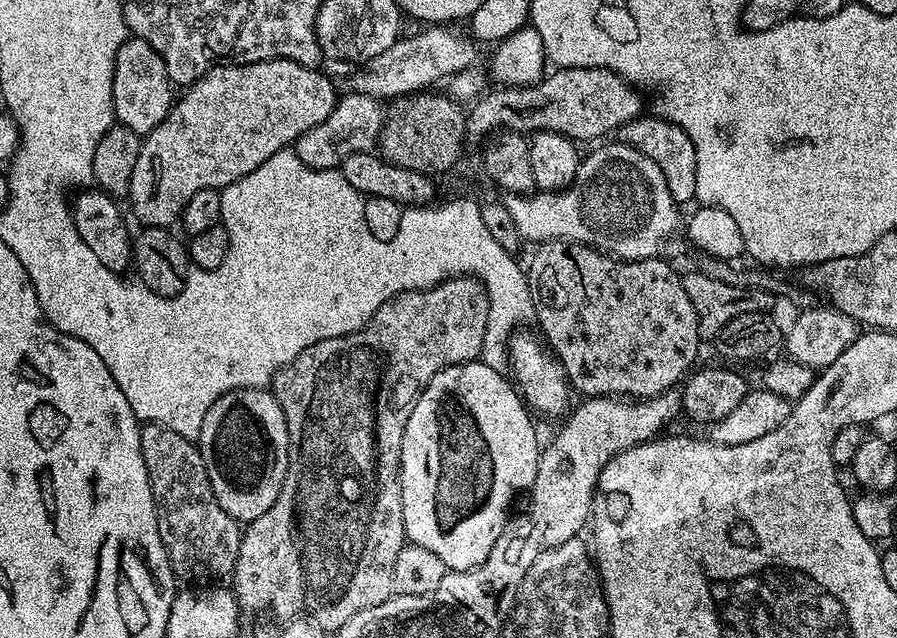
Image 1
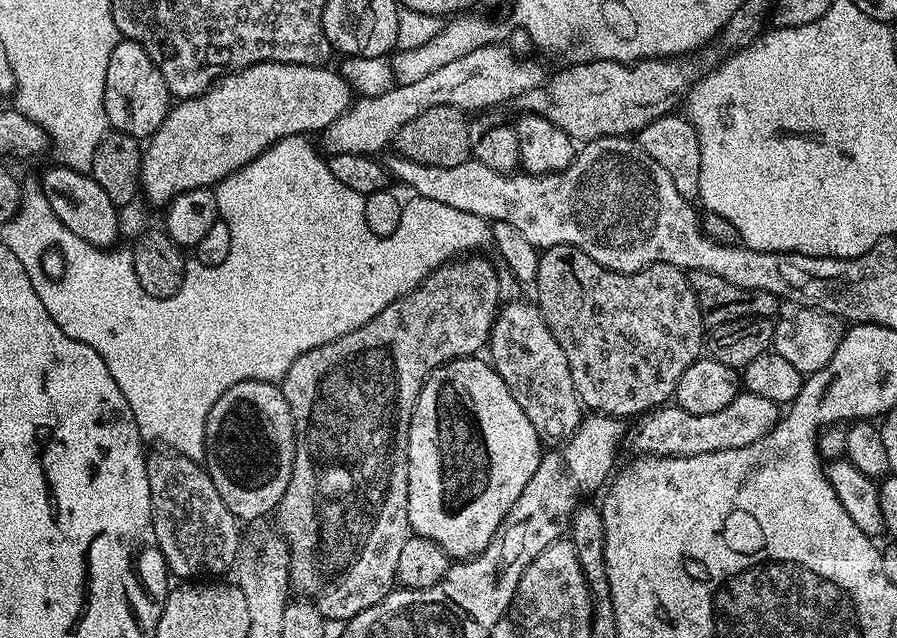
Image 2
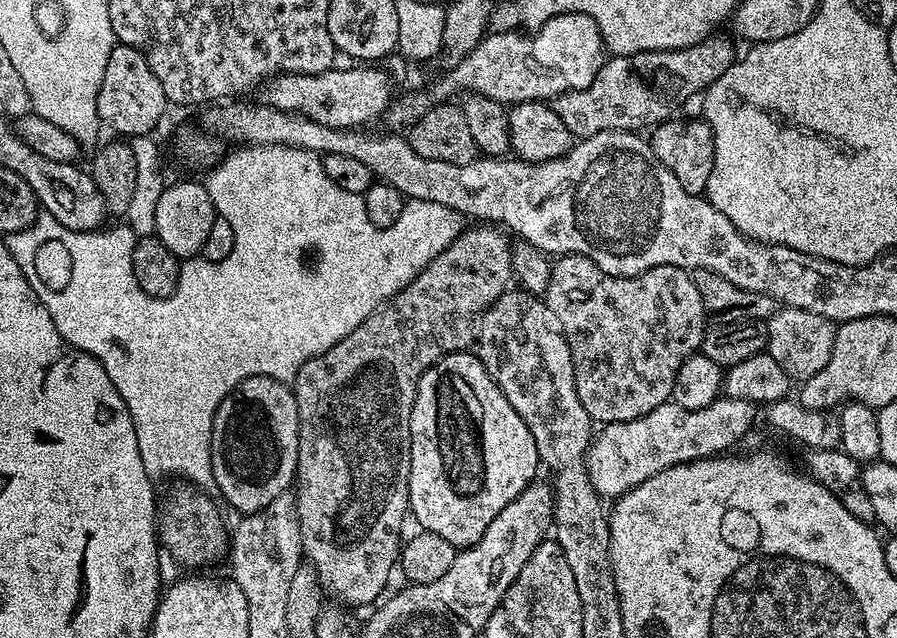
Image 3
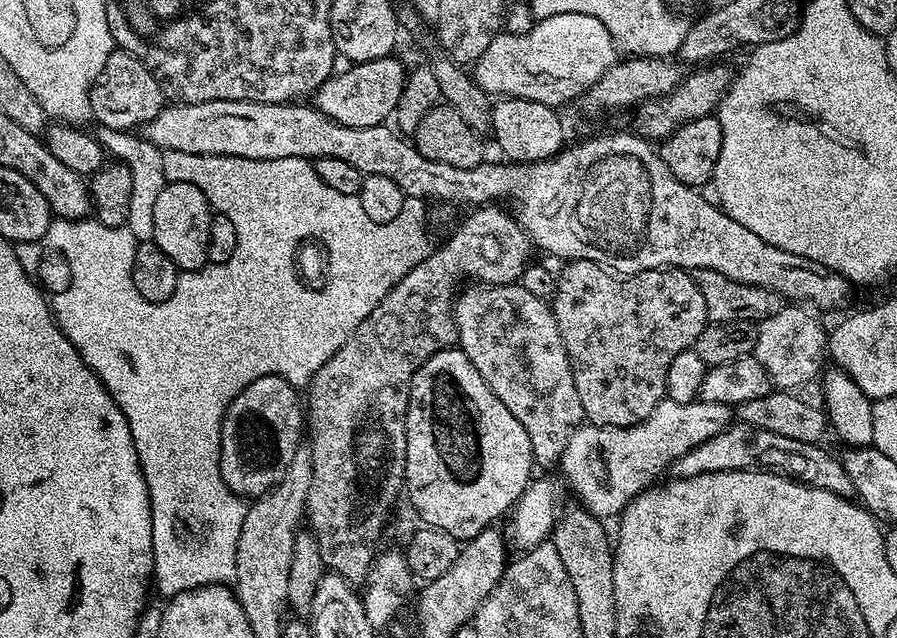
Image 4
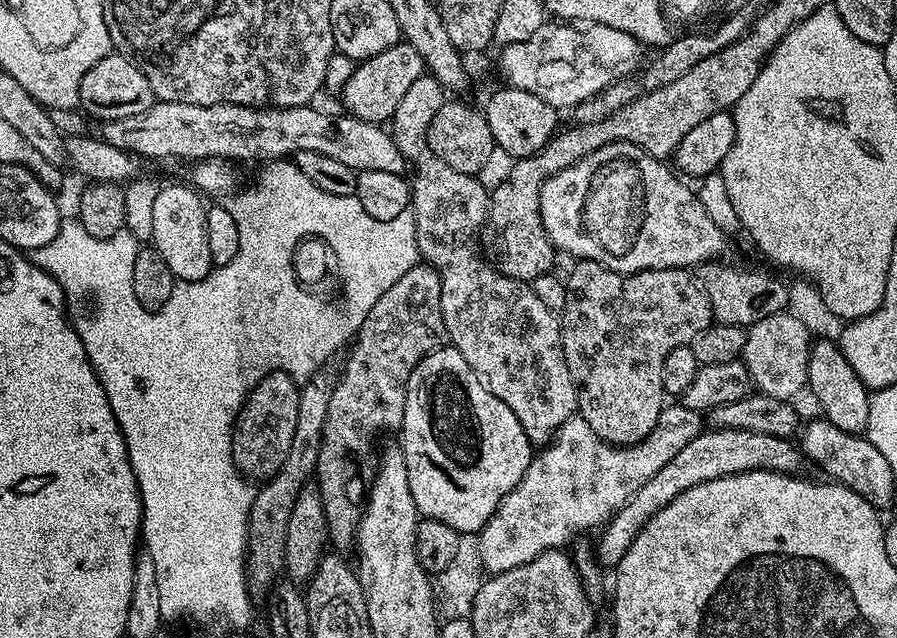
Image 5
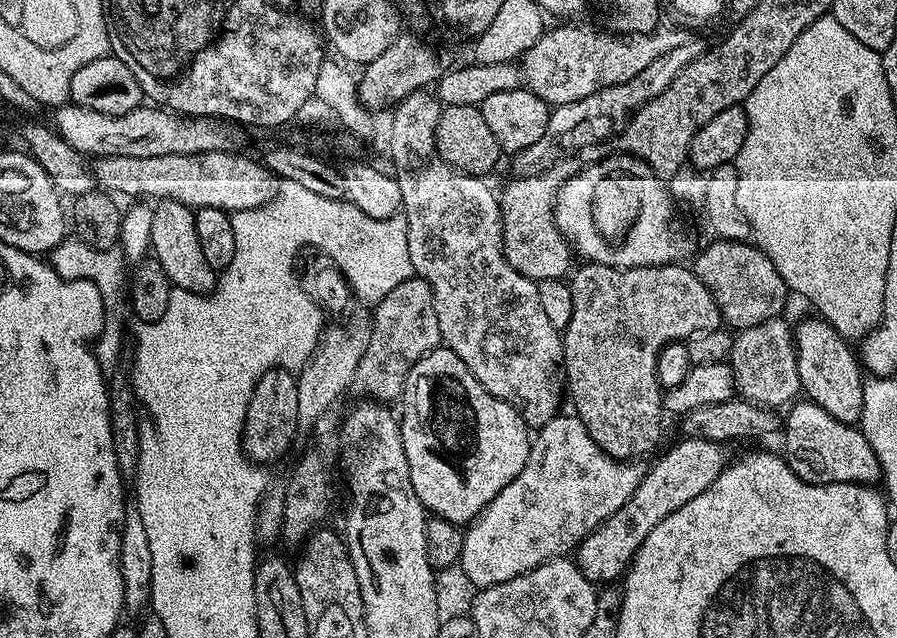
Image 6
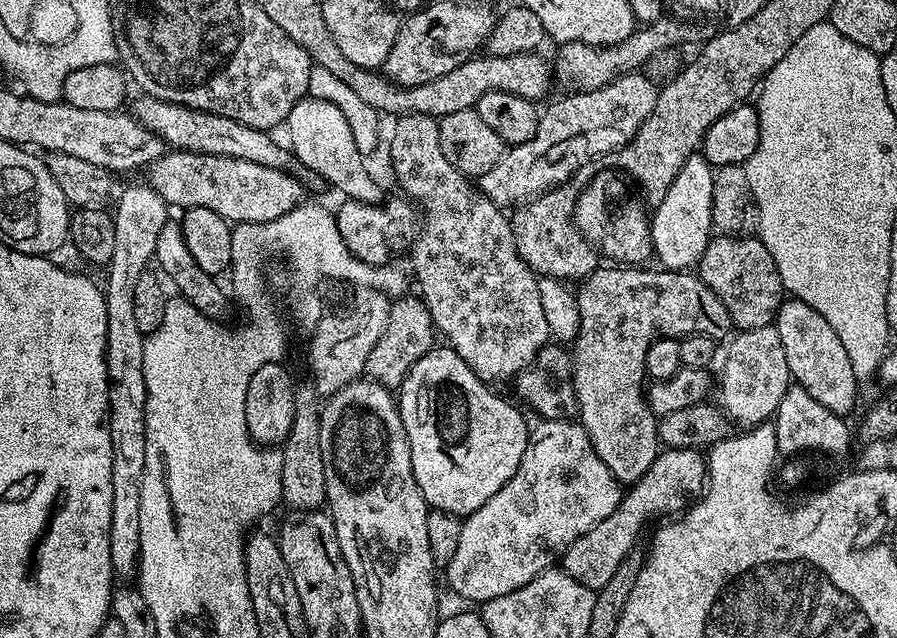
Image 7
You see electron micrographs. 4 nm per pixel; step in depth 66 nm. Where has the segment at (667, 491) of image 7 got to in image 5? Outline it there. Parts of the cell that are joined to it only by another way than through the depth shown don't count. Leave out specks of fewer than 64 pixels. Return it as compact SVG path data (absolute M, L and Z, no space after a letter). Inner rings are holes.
M713 427L712 432L701 431L687 446L682 446L642 490L638 490L628 499L619 510L613 514L612 519L603 525L599 533L600 541L596 540L594 547L598 559L605 569L612 570L630 550L634 538L642 530L649 518L658 514L662 506L674 502L678 494L690 490L690 486L698 486L702 482L710 482L714 478L726 478L743 472L780 472L783 476L795 476L806 464L806 457L800 451L799 443L793 442L787 436L774 434L758 434L754 430L734 430L733 428Z

